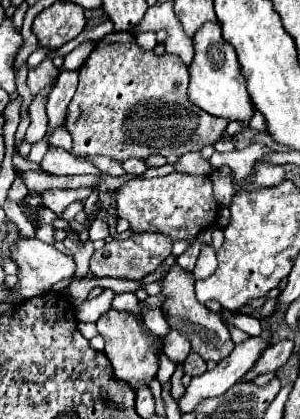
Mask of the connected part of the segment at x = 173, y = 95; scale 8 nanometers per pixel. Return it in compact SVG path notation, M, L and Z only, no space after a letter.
M113 32L97 42L91 56L79 68L79 88L69 104L65 130L73 136L73 152L81 156L103 154L113 160L141 158L145 160L151 154L161 154L167 160L177 160L187 152L199 152L205 146L215 146L223 136L229 124L227 118L213 118L195 106L187 96L189 72L187 66L171 54L155 56L153 52L143 52L133 34Z

